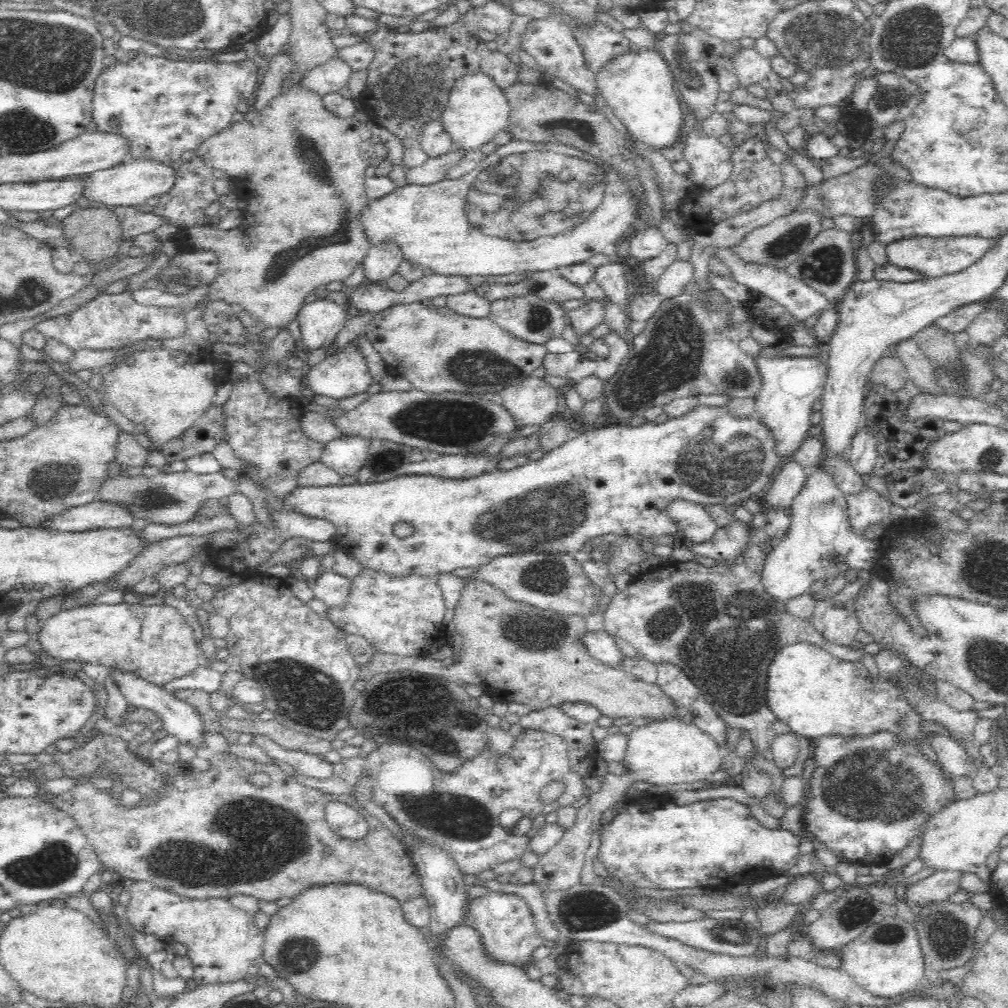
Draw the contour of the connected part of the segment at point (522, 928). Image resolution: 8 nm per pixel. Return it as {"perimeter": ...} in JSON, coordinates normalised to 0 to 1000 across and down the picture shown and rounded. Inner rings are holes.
{"perimeter":[[[487,885],[480,890],[464,891],[460,915],[474,925],[481,950],[530,950],[530,942],[541,935],[541,932],[534,928],[521,891],[514,887]]]}

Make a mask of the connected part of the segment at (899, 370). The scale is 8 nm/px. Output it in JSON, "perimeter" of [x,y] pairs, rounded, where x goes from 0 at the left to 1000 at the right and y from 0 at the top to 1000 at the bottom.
{"perimeter":[[[875,353],[865,365],[864,382],[879,383],[882,387],[893,387],[902,375],[900,364],[892,353]]]}

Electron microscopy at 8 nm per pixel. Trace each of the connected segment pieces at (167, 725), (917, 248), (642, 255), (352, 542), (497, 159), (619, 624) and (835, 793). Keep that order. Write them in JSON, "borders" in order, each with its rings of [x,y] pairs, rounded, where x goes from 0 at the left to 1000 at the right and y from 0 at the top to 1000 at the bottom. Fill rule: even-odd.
{"borders":[[[[114,666],[111,673],[117,677],[119,686],[123,688],[127,698],[155,705],[155,709],[157,709],[163,720],[161,727],[171,729],[180,738],[186,738],[188,742],[191,742],[193,746],[204,742],[202,715],[200,709],[191,700],[173,692],[167,686],[161,685],[157,680],[135,672],[129,667]]],[[[974,235],[954,236],[901,236],[879,244],[883,262],[915,269],[921,275],[934,275],[946,272],[966,262],[979,248],[984,238]]],[[[654,225],[633,227],[633,232],[623,239],[623,254],[635,260],[651,256],[663,246],[664,240],[659,236]]],[[[690,403],[685,409],[673,415],[665,415],[662,419],[640,420],[637,423],[627,425],[622,421],[599,423],[599,425],[589,425],[589,427],[567,431],[556,442],[540,448],[537,454],[525,456],[522,460],[511,462],[510,464],[496,464],[486,468],[475,470],[469,473],[444,474],[432,470],[406,470],[384,477],[370,479],[341,480],[336,478],[327,482],[298,482],[289,490],[287,501],[295,506],[300,506],[303,510],[313,514],[323,515],[330,522],[330,531],[327,536],[334,545],[343,546],[345,552],[349,552],[356,558],[359,563],[369,564],[382,569],[387,573],[437,573],[438,569],[446,569],[452,563],[477,563],[484,560],[489,554],[500,550],[532,547],[542,549],[560,549],[568,551],[579,544],[581,538],[589,533],[599,532],[603,529],[615,531],[653,532],[657,530],[667,530],[673,528],[672,517],[664,510],[669,498],[687,498],[688,501],[716,501],[718,503],[737,499],[742,494],[755,494],[757,488],[762,483],[768,471],[771,469],[773,461],[771,452],[768,451],[768,438],[760,424],[750,416],[728,417],[720,412],[720,408],[715,404]],[[393,520],[407,520],[409,528],[405,532],[395,532],[391,528]]],[[[555,141],[531,142],[532,149],[524,150],[520,153],[512,153],[513,165],[510,167],[504,161],[499,161],[499,157],[508,153],[506,145],[500,145],[496,149],[491,149],[488,153],[481,156],[475,165],[465,173],[454,177],[453,179],[435,180],[426,184],[405,183],[394,187],[389,192],[381,194],[379,198],[369,198],[366,208],[362,209],[361,219],[363,231],[367,233],[370,240],[391,236],[399,244],[401,256],[407,260],[425,265],[433,271],[443,273],[458,273],[459,275],[474,272],[474,274],[492,274],[494,272],[504,273],[510,269],[529,269],[529,268],[547,268],[552,269],[556,264],[567,264],[568,262],[581,261],[587,254],[604,250],[608,247],[621,232],[632,225],[638,215],[638,205],[642,202],[641,190],[637,186],[636,178],[633,178],[634,187],[631,188],[628,181],[625,181],[624,173],[612,169],[607,164],[599,164],[594,156],[590,156],[581,150]]],[[[755,539],[742,544],[737,556],[724,562],[711,560],[700,563],[687,556],[662,557],[630,569],[618,584],[613,584],[596,603],[597,626],[607,633],[621,635],[632,645],[632,650],[647,660],[667,660],[674,663],[694,684],[706,702],[729,723],[746,727],[753,750],[762,755],[756,764],[763,769],[765,779],[774,784],[779,773],[777,763],[766,755],[766,735],[772,729],[766,723],[771,714],[762,699],[762,673],[764,662],[778,641],[791,637],[807,637],[821,644],[830,653],[848,655],[854,652],[852,644],[819,637],[804,617],[788,613],[778,599],[770,597],[755,578],[757,563],[762,554]]],[[[881,726],[861,732],[808,731],[805,749],[808,762],[803,775],[802,806],[796,810],[796,817],[837,854],[863,859],[880,858],[904,833],[917,826],[916,819],[925,808],[947,794],[945,777],[936,773],[931,759],[921,755],[905,739],[890,738],[888,731]]]]}

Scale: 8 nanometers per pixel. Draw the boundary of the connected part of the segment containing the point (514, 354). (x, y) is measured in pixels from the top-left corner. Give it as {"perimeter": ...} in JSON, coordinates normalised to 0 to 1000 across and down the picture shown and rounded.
{"perimeter":[[[408,300],[395,302],[374,310],[362,323],[362,331],[371,345],[381,356],[385,370],[399,373],[409,380],[411,385],[435,391],[438,389],[456,389],[460,391],[495,391],[500,385],[519,379],[540,364],[544,347],[542,342],[530,341],[515,336],[502,329],[485,313],[468,315],[454,312],[443,303],[434,305],[431,302]]]}

